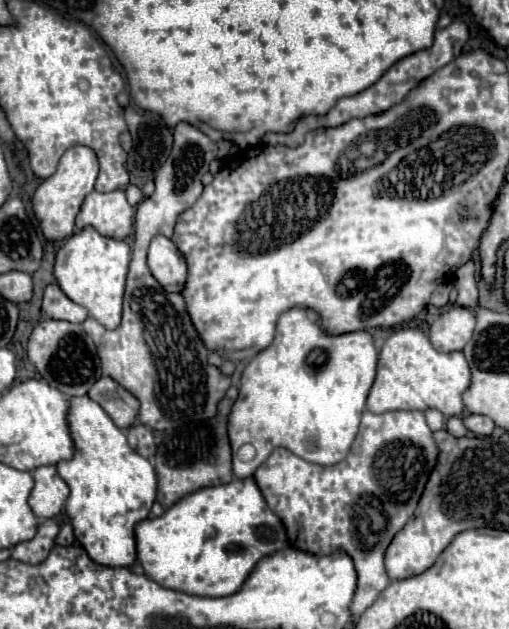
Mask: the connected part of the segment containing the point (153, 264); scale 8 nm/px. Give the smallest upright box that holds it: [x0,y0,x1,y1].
[148,236,186,292]

